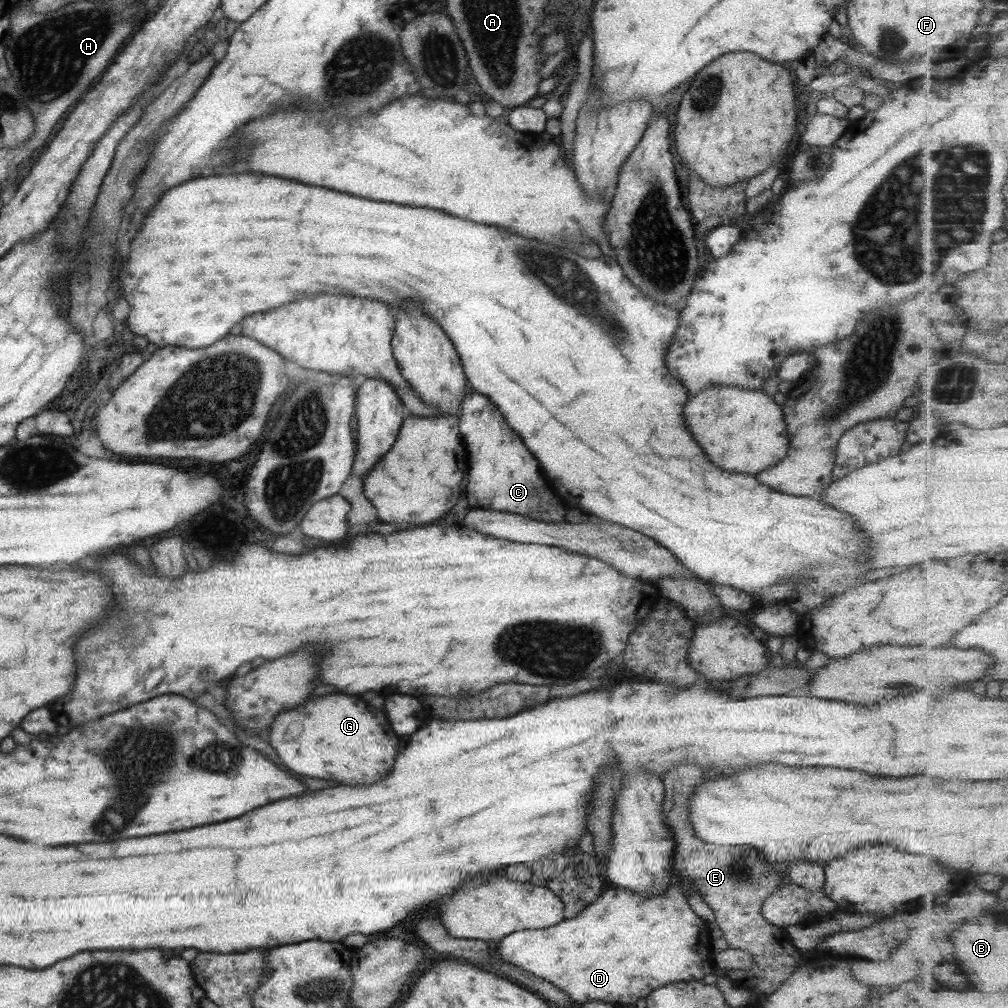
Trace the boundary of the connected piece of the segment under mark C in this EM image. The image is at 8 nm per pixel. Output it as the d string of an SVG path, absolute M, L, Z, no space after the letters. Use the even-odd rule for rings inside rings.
M470 390L466 393L460 404L458 429L468 456L465 494L469 508L513 513L548 523L565 521L568 508L557 502L539 472L537 460L486 396Z

